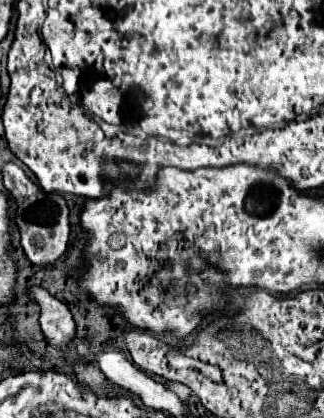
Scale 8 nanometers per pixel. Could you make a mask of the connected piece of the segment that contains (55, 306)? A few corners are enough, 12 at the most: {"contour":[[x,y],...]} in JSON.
{"contour":[[42,287],[30,289],[42,307],[44,337],[60,349],[76,333],[68,307]]}

